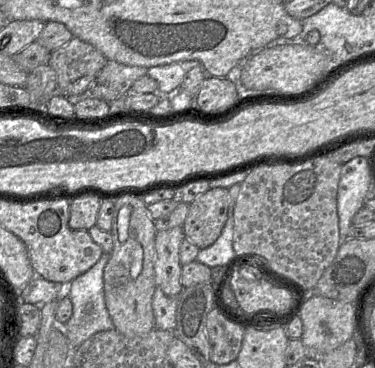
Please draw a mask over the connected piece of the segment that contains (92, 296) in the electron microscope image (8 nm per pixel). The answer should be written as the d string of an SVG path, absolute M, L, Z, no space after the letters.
M103 253L99 261L88 271L81 274L72 280L64 291L63 295L68 295L73 304L73 313L69 321L65 324L65 326L60 326L64 329L65 335L72 347L72 352L79 348L86 340L88 340L91 336L98 332L108 331L114 329L113 322L108 313L105 298L104 298L104 282L103 282L103 273L104 268L110 258L110 254Z

